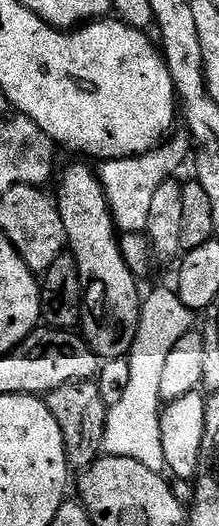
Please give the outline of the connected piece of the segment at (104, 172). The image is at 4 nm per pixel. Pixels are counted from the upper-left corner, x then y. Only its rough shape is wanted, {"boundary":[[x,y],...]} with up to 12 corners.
{"boundary":[[175,135],[106,159],[99,178],[118,232],[148,232],[155,191],[191,155]]}

